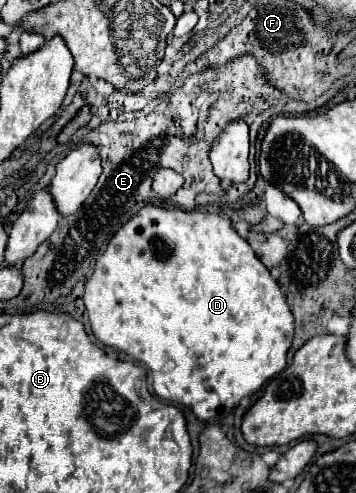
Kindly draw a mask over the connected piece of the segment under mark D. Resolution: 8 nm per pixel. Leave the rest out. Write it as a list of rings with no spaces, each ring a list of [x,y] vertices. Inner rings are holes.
[[[147,204],[145,208],[141,208],[141,212],[137,212],[137,216],[127,220],[113,234],[107,250],[97,258],[93,276],[85,282],[83,302],[85,302],[87,314],[89,314],[93,336],[103,346],[111,346],[111,348],[127,354],[131,360],[141,362],[153,376],[153,390],[155,390],[157,398],[169,400],[169,402],[179,402],[179,404],[191,408],[191,412],[203,422],[227,416],[235,408],[235,404],[239,404],[245,396],[255,394],[269,378],[273,378],[287,366],[285,354],[293,342],[291,308],[285,302],[285,296],[283,296],[281,288],[277,286],[277,280],[269,274],[267,266],[257,258],[257,254],[253,252],[249,242],[235,232],[233,224],[225,216],[219,216],[219,214],[205,214],[199,210],[185,212],[179,208],[159,208],[159,206]]]

